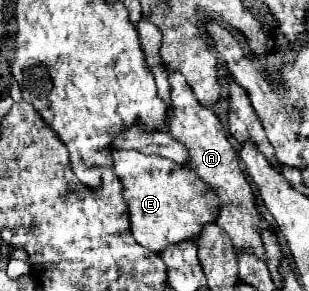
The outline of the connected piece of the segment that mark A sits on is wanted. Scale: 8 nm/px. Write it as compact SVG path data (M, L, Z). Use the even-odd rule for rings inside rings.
M167 72L169 86L171 86L171 108L167 114L167 130L169 134L179 140L191 152L191 164L185 164L191 168L201 180L207 180L215 192L219 192L219 200L223 200L223 212L219 212L219 220L215 220L231 238L235 250L251 250L257 254L257 258L265 260L263 256L263 242L259 236L261 228L261 216L257 212L255 194L249 186L244 171L239 168L237 154L227 140L227 132L223 130L221 120L215 116L213 110L203 108L187 88L187 82L183 80L181 72Z

